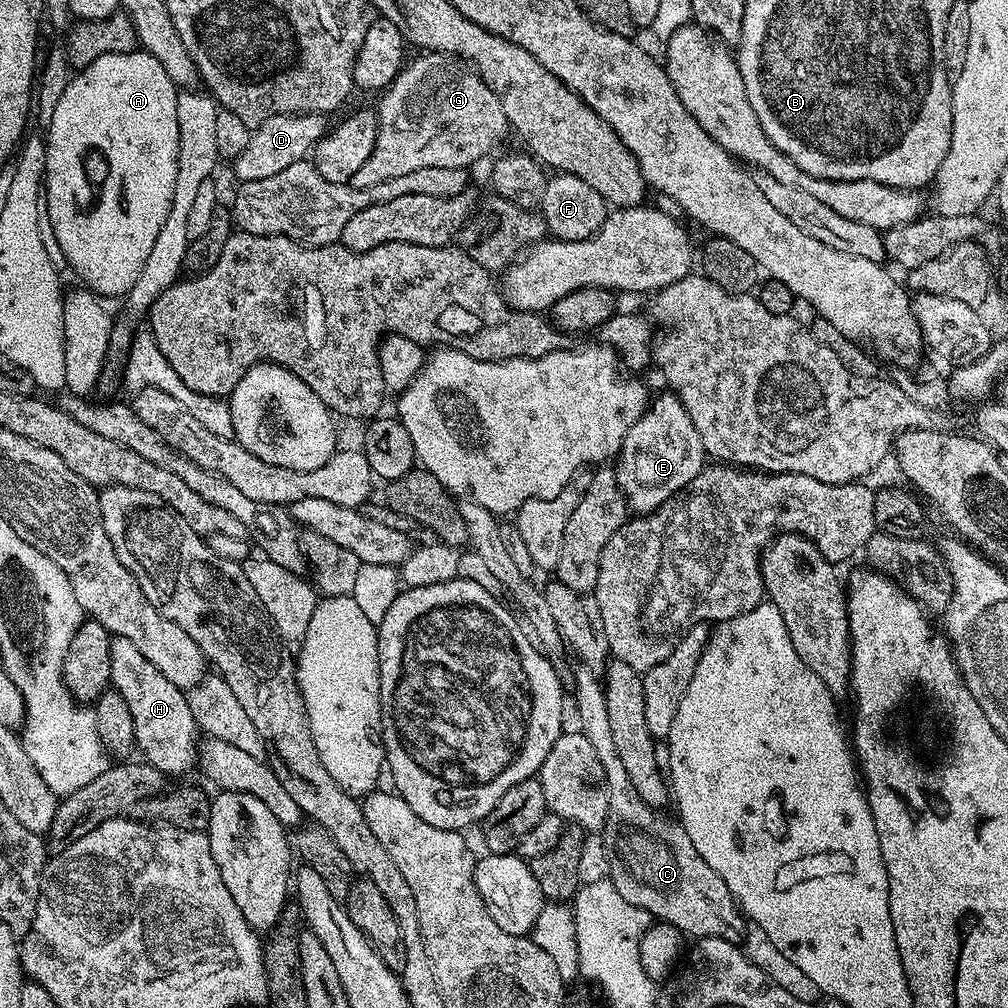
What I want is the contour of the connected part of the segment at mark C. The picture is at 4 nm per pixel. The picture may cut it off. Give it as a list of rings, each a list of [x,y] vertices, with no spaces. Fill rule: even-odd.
[[[580,666],[577,669],[578,728],[590,746],[594,746],[594,754],[598,754],[598,762],[602,762],[606,774],[608,817],[602,826],[602,835],[608,851],[612,885],[626,902],[646,910],[657,921],[674,926],[685,937],[705,935],[704,920],[725,920],[729,924],[727,935],[739,937],[745,931],[746,920],[731,890],[714,870],[710,870],[710,866],[706,866],[706,862],[702,862],[702,854],[694,850],[694,842],[690,842],[680,823],[675,819],[667,820],[663,811],[651,808],[638,798],[638,790],[634,790],[630,783],[618,758],[618,749],[614,747],[601,677],[595,676],[589,668]]]

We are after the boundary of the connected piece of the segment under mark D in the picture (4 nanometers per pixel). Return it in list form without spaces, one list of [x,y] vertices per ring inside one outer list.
[[[305,112],[290,116],[271,116],[255,125],[246,148],[234,159],[237,181],[271,178],[273,174],[282,174],[286,166],[294,166],[294,162],[305,159],[326,134],[324,120],[323,115]]]

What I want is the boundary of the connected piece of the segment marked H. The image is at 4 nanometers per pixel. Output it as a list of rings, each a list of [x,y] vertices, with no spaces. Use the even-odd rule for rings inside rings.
[[[113,636],[110,642],[110,678],[111,687],[122,694],[126,706],[130,706],[139,755],[168,778],[180,776],[192,767],[195,769],[198,764],[198,729],[182,689],[164,677],[158,666],[153,666],[138,651],[134,642],[121,636]]]

